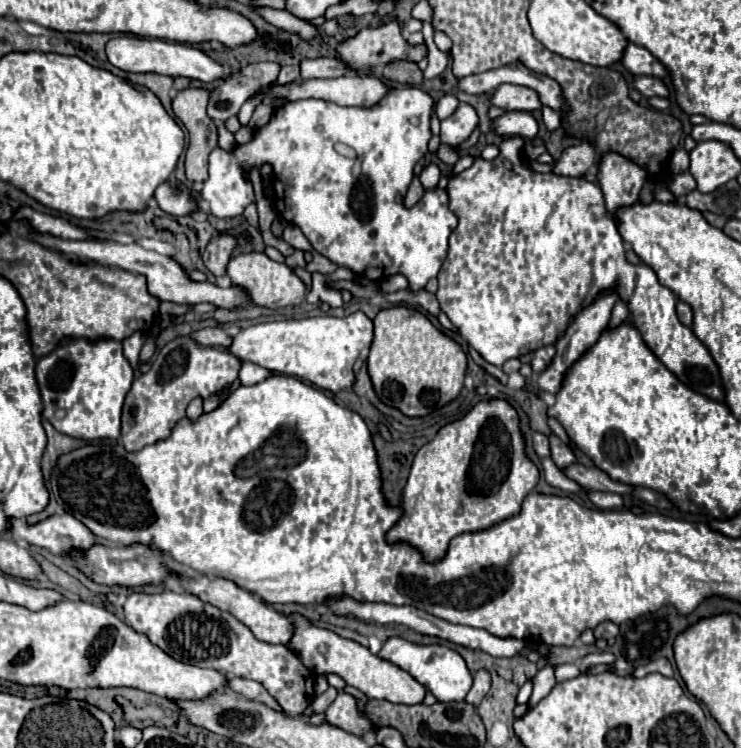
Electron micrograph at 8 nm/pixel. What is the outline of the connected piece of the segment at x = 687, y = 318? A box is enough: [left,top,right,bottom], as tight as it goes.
[676,300,694,326]

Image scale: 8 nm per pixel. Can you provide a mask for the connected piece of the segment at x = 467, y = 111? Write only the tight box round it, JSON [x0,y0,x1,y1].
[440,102,478,146]

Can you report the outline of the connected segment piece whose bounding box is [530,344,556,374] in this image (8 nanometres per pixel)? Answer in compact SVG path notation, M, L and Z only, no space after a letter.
M548 344L548 346L542 346L542 348L538 348L536 352L534 352L534 356L532 356L532 370L534 370L534 374L540 374L548 364L550 364L550 360L552 360L552 356L554 356L554 344Z

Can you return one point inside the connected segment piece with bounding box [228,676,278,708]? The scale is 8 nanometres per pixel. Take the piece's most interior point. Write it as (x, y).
(249, 688)

